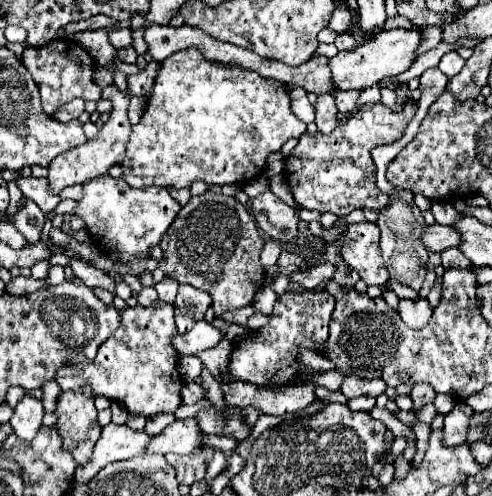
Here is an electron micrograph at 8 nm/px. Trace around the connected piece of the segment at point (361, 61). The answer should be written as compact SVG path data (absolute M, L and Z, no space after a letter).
M384 30L376 38L366 38L362 44L354 46L354 50L338 52L328 60L332 70L332 84L336 90L366 90L378 84L382 78L394 78L414 62L414 50L420 42L420 30Z

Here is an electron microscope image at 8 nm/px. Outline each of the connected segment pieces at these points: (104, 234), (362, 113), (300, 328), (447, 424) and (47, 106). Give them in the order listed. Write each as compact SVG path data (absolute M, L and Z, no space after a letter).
M104 174L84 182L84 196L74 214L86 222L90 240L104 256L128 264L132 262L132 256L138 260L150 258L150 248L158 246L162 234L170 228L170 222L176 218L180 208L182 206L168 194L166 188L150 186L136 190L124 180L116 180L110 174Z
M404 98L400 112L386 108L384 104L364 104L356 116L338 124L332 134L302 134L298 146L286 156L286 180L290 184L292 196L298 206L332 212L336 216L346 216L356 208L382 212L388 204L388 194L380 192L376 186L376 166L372 162L372 148L400 140L408 122L416 114L418 102Z
M306 290L302 294L284 294L278 298L270 320L264 328L256 332L256 336L246 338L236 344L230 356L230 374L236 380L244 380L256 386L284 386L288 382L300 380L304 374L314 374L314 370L304 368L298 360L298 346L320 350L324 340L328 338L328 322L334 310L334 296L326 290Z
M456 402L452 412L444 418L444 444L446 446L462 446L468 442L468 430L470 430L470 418L474 416L474 410L464 402Z
M56 38L54 42L40 46L40 48L26 48L22 54L22 62L32 74L34 82L40 88L42 96L42 108L46 114L54 114L58 108L66 106L66 102L72 102L74 98L82 98L84 102L100 100L100 86L94 82L94 62L88 54L88 50L82 50L74 40L68 38Z

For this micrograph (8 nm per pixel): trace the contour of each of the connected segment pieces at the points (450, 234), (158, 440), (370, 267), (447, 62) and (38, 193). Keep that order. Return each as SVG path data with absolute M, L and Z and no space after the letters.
M442 224L426 226L426 230L422 232L422 242L430 252L442 252L446 248L458 246L458 230L454 230L454 226Z
M196 418L174 420L162 434L154 436L146 448L146 454L190 454L196 448L202 448L202 430L198 428Z
M355 223L348 226L341 247L344 261L360 274L368 286L382 286L390 278L380 256L378 236L376 223Z
M452 50L452 52L448 52L448 54L442 56L438 68L440 68L448 78L452 78L452 76L456 76L456 74L464 68L464 62L466 62L466 60L460 58L460 56L456 54L456 50Z
M20 176L18 178L18 188L22 190L22 194L26 198L34 200L42 208L44 214L48 214L50 210L54 210L58 206L58 202L60 202L58 194L50 194L50 190L48 190L50 188L48 178L34 178L34 176L24 178L24 176Z

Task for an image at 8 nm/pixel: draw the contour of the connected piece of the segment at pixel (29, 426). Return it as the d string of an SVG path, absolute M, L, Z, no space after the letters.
M24 396L18 402L18 406L14 408L10 426L18 438L30 440L30 438L34 438L34 434L38 434L38 430L42 426L42 416L44 416L42 402L32 396Z

